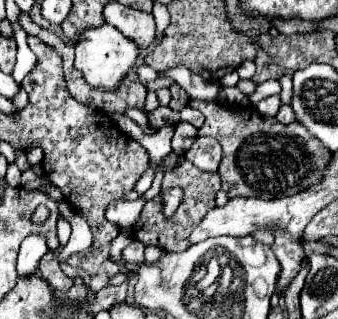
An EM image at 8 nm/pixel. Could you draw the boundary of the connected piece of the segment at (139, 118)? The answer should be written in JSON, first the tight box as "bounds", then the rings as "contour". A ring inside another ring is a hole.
{"bounds":[125,108,154,134],"contour":[[[129,108],[126,110],[125,114],[129,118],[137,122],[137,124],[139,124],[139,126],[143,128],[146,134],[152,134],[154,132],[154,130],[148,124],[147,117],[141,110],[137,108]]]}

